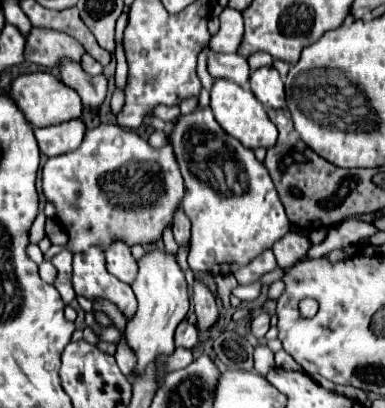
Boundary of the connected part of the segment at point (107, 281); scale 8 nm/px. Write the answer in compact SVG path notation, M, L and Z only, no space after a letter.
M92 246L82 254L74 254L74 274L72 284L78 296L88 300L106 298L114 302L126 318L134 314L134 292L124 282L118 282L104 264L104 252Z

